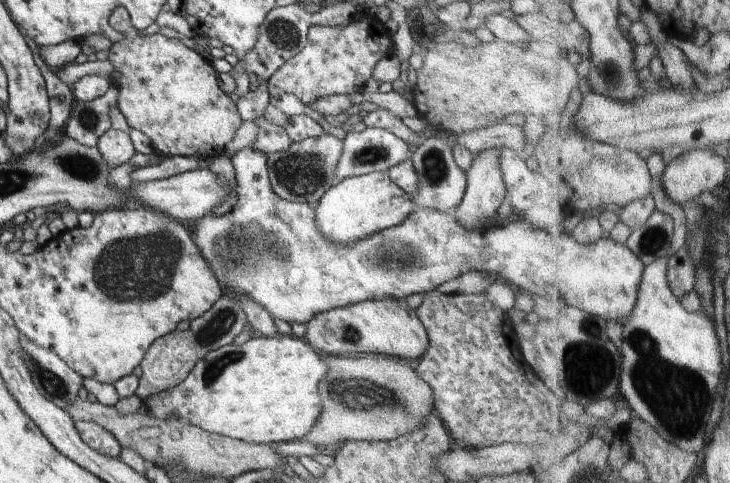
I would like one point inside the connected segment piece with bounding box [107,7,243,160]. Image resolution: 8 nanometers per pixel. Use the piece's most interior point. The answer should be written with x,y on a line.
168,91

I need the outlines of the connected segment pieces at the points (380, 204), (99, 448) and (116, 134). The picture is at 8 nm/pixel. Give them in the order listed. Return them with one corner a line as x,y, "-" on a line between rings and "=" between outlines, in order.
376,171
339,181
319,201
315,210
317,227
323,237
340,244
354,244
364,237
402,224
415,209
412,196
394,184
387,171
=
85,420
75,421
75,427
82,440
90,448
93,448
101,455
120,458
121,444
105,428
=
112,128
100,136
96,148
110,169
129,162
135,153
130,135
127,132

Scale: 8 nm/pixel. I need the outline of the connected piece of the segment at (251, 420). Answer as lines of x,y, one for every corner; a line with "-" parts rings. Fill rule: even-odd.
291,335
249,339
247,343
230,343
210,351
199,360
178,386
145,398
150,414
159,419
181,419
204,430
250,443
279,444
298,441
312,430
321,411
318,383
328,365
304,340

